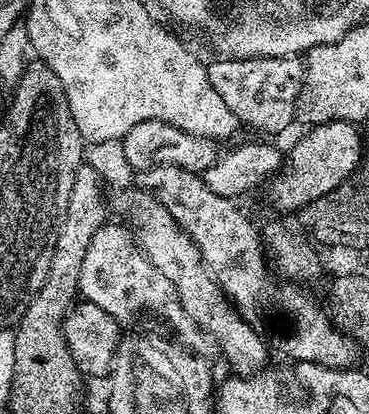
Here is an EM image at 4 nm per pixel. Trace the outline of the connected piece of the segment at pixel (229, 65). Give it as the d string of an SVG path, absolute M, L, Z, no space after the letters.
M220 57L219 62L206 63L209 84L213 84L213 89L221 100L225 100L229 112L237 116L237 120L244 127L252 126L255 130L260 130L260 135L279 134L282 130L287 130L297 118L297 107L301 101L301 91L303 85L303 71L305 66L296 61L288 61L286 58L225 58Z

